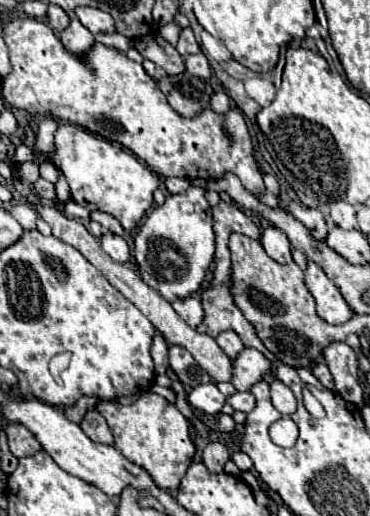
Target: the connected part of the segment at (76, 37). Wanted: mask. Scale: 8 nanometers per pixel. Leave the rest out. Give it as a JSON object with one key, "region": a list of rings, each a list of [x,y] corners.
{"region":[[[72,19],[70,25],[60,33],[60,41],[68,53],[84,57],[94,45],[94,35],[78,19]]]}

